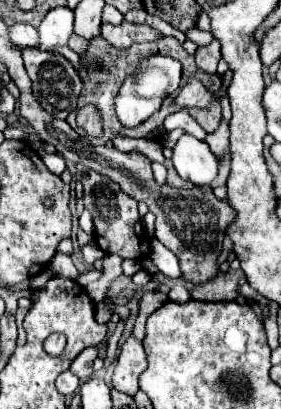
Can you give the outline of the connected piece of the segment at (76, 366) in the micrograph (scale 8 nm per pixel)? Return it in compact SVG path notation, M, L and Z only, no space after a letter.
M97 347L83 349L83 351L73 359L71 371L75 371L75 375L79 375L81 381L87 381L87 379L91 377L91 373L93 373L91 365L93 365L93 361L97 359L97 355L99 355L99 349L97 349Z

